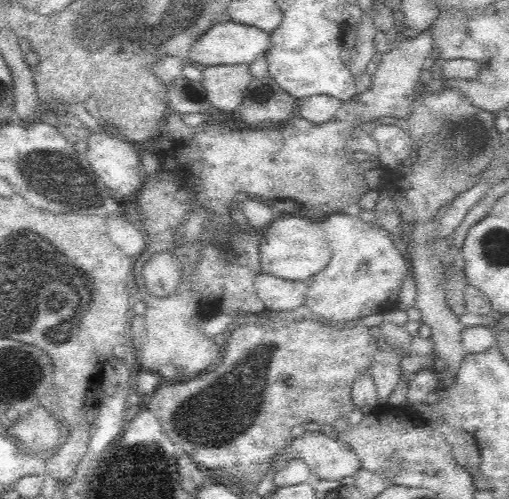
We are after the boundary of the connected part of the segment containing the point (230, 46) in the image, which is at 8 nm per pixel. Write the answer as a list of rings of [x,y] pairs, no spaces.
[[[229,20],[223,24],[215,24],[195,39],[195,42],[189,47],[187,63],[201,68],[222,64],[248,65],[260,54],[265,54],[269,43],[270,34],[268,32]]]

